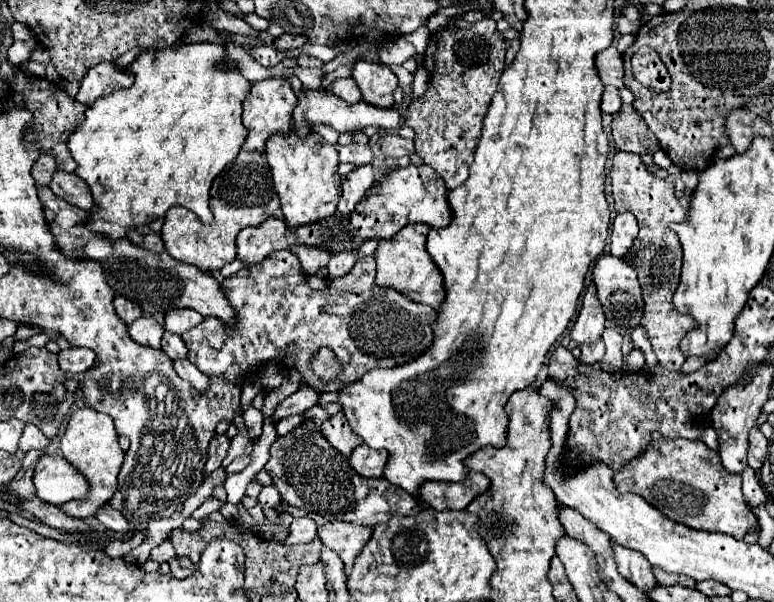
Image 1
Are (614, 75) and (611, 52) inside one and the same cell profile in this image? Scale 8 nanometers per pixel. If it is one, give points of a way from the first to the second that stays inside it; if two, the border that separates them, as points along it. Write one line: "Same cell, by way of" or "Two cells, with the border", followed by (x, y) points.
Same cell, by way of (606, 64)

